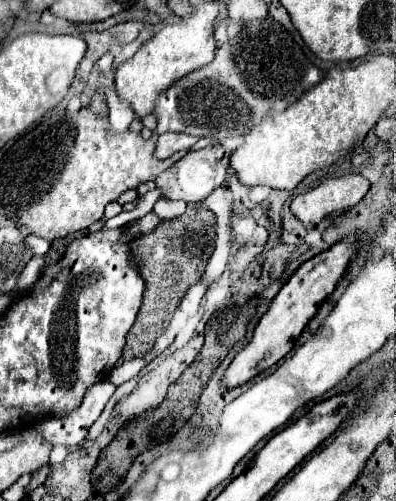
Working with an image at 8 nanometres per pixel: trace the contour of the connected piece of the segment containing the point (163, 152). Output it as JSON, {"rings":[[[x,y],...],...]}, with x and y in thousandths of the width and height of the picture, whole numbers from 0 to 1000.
{"rings":[[[422,263],[422,267],[407,267],[402,279],[396,279],[396,291],[391,291],[391,315],[412,319],[412,315],[427,315],[432,307],[452,303],[452,299],[477,299],[503,275],[492,271],[477,271],[477,267],[447,267],[447,263]]]}

